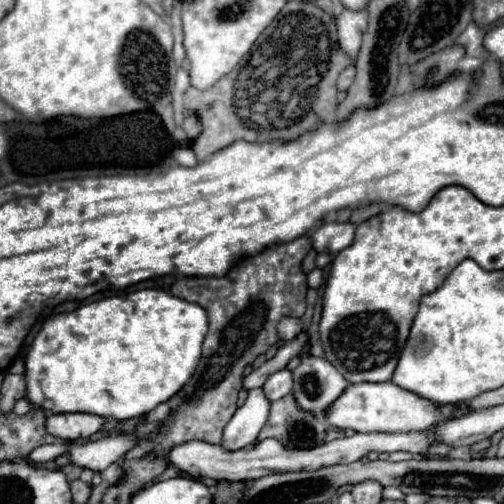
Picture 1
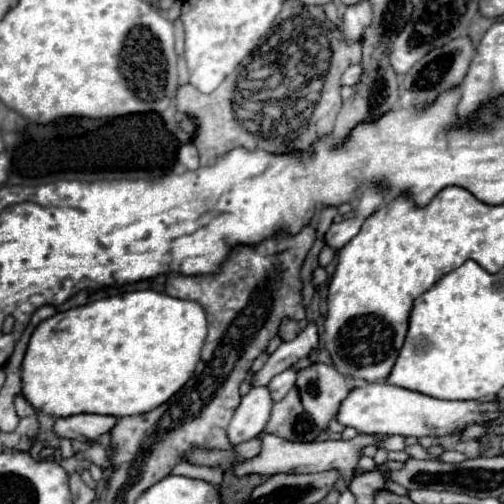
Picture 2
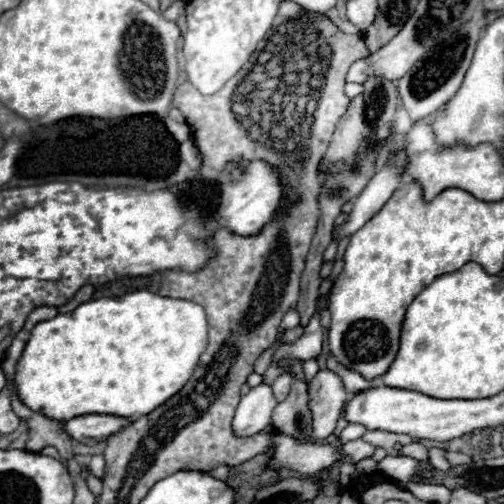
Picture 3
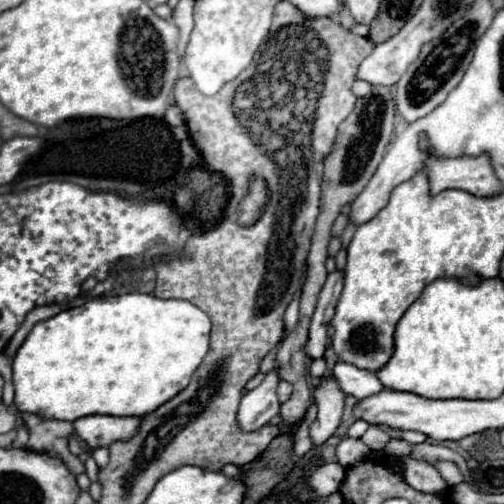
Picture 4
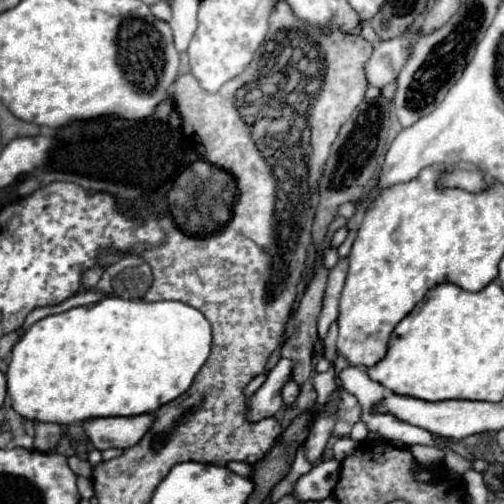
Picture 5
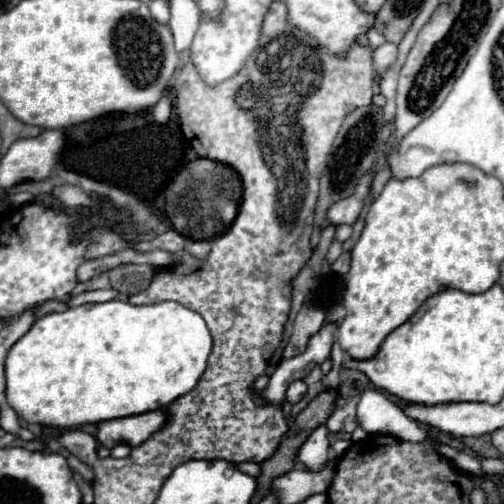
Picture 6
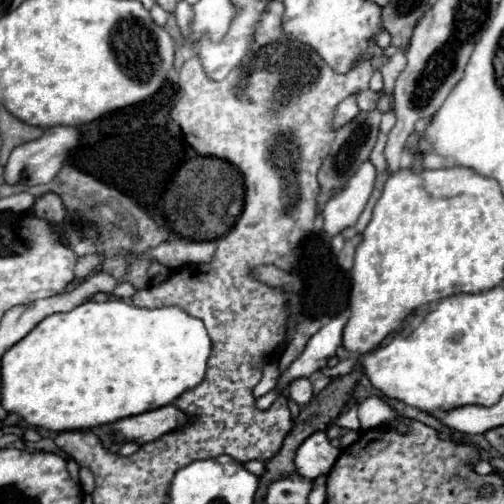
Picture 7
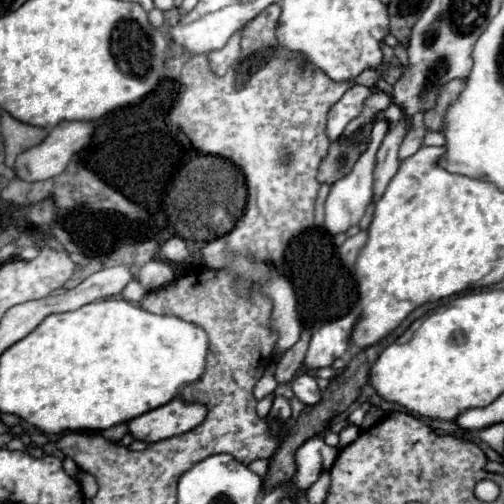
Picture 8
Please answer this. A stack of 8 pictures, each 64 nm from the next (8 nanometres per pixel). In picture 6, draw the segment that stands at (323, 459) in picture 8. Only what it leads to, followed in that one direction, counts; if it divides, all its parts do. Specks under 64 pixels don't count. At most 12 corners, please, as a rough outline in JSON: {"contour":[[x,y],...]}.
{"contour":[[318,426],[298,452],[306,470],[328,464],[328,428]]}

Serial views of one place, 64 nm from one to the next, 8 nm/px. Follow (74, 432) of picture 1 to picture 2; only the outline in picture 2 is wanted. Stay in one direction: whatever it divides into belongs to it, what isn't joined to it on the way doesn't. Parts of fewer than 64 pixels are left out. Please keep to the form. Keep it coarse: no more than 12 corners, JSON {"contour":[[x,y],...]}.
{"contour":[[76,414],[54,420],[58,438],[98,440],[114,416]]}

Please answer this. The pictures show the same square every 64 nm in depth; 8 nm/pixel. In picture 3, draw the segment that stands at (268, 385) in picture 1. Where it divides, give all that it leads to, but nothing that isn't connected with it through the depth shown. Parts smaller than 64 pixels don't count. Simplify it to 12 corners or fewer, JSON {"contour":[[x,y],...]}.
{"contour":[[284,372],[272,382],[278,402],[288,396],[292,372]]}

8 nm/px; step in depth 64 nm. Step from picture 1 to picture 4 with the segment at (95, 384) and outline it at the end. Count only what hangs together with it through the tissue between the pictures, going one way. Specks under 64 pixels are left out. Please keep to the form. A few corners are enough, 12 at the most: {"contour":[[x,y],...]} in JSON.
{"contour":[[92,298],[38,322],[14,404],[146,416],[188,386],[210,320]]}

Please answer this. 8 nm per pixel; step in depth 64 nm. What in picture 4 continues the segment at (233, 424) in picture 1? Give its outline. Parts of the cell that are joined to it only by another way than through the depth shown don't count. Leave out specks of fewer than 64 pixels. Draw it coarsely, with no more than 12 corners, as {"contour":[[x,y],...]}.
{"contour":[[278,372],[246,392],[238,426],[254,432],[270,424],[280,408]]}

